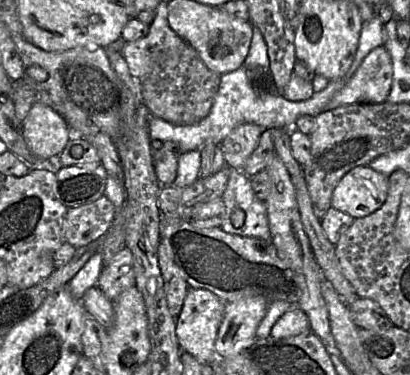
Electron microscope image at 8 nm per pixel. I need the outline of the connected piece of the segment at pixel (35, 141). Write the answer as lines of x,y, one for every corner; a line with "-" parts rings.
35,102
22,122
30,151
40,159
59,156
72,137
65,119
51,107

